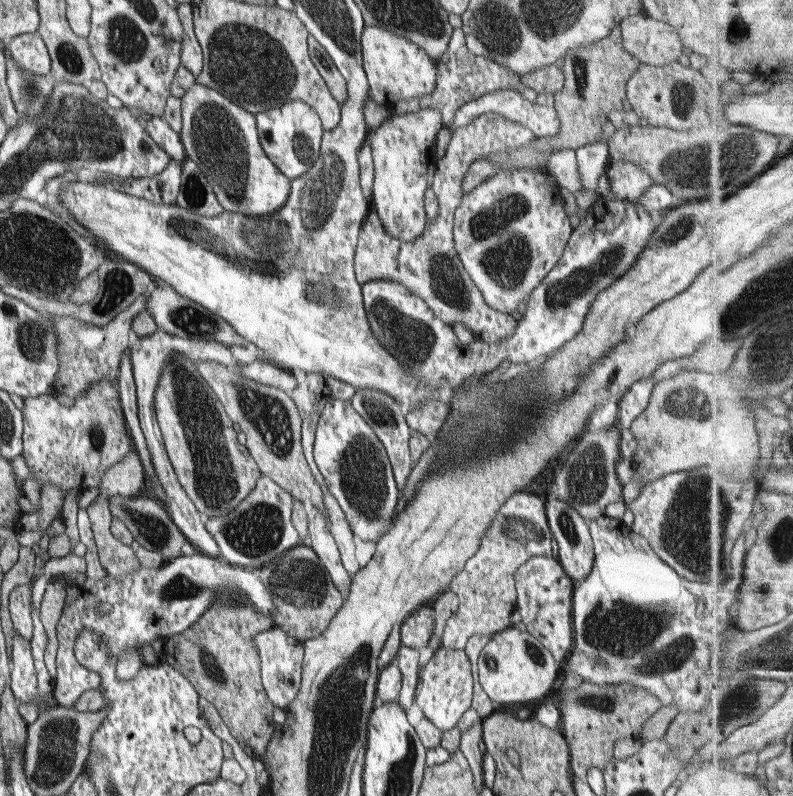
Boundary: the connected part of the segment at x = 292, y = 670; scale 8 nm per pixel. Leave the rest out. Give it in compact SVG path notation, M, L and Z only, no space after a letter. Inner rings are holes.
M276 626L258 633L253 638L253 642L255 642L260 657L261 679L265 692L274 706L285 708L299 693L305 643L298 640L297 637L288 636L280 627Z

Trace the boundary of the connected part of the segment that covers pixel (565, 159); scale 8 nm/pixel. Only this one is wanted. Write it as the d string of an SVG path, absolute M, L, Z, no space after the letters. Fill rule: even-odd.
M561 148L547 154L548 172L555 176L558 187L567 188L573 194L583 193L583 184L579 178L577 154L572 149Z

